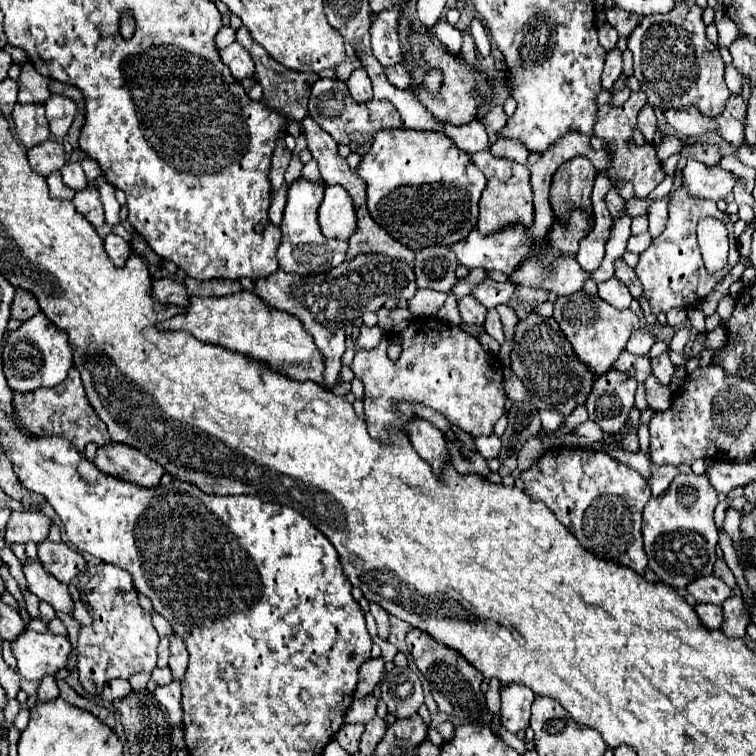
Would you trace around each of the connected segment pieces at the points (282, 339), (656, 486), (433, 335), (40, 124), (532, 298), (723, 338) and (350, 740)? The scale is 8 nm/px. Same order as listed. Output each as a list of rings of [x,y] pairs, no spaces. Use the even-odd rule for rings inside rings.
[[[236,292],[222,298],[190,298],[186,314],[178,314],[160,324],[162,330],[186,330],[202,342],[218,344],[242,352],[270,368],[286,374],[292,380],[312,380],[324,386],[322,378],[322,352],[316,348],[312,336],[304,330],[296,316],[270,308],[262,298],[252,292]]]
[[[650,462],[650,486],[652,486],[652,496],[658,496],[662,494],[670,482],[674,480],[674,476],[678,474],[680,470],[676,466],[670,466],[670,464],[664,464],[664,466],[656,466]]]
[[[416,318],[408,324],[408,328],[402,332],[402,356],[398,362],[392,362],[386,356],[390,338],[384,338],[378,348],[374,350],[358,350],[350,368],[354,376],[364,384],[366,392],[366,424],[370,436],[378,440],[388,440],[388,426],[394,426],[398,430],[404,430],[404,422],[414,418],[412,404],[420,402],[426,406],[432,406],[436,412],[444,414],[450,424],[456,424],[460,430],[472,434],[472,436],[490,436],[494,432],[494,424],[504,414],[504,402],[506,392],[502,386],[504,374],[500,360],[486,352],[474,336],[464,332],[462,328],[454,328],[448,324],[438,322],[436,318]]]
[[[16,104],[12,110],[12,118],[16,124],[16,134],[26,148],[42,144],[50,138],[44,104]]]
[[[518,286],[516,294],[510,298],[508,306],[516,312],[518,320],[524,320],[528,314],[536,312],[536,308],[548,300],[548,292],[540,288],[528,288],[528,286]]]
[[[720,325],[712,332],[707,333],[704,348],[719,350],[727,343],[727,340],[727,331]]]
[[[356,724],[356,726],[346,726],[346,730],[340,730],[334,738],[338,740],[338,744],[348,750],[350,754],[358,752],[358,744],[360,744],[360,732],[362,732],[364,724]]]

